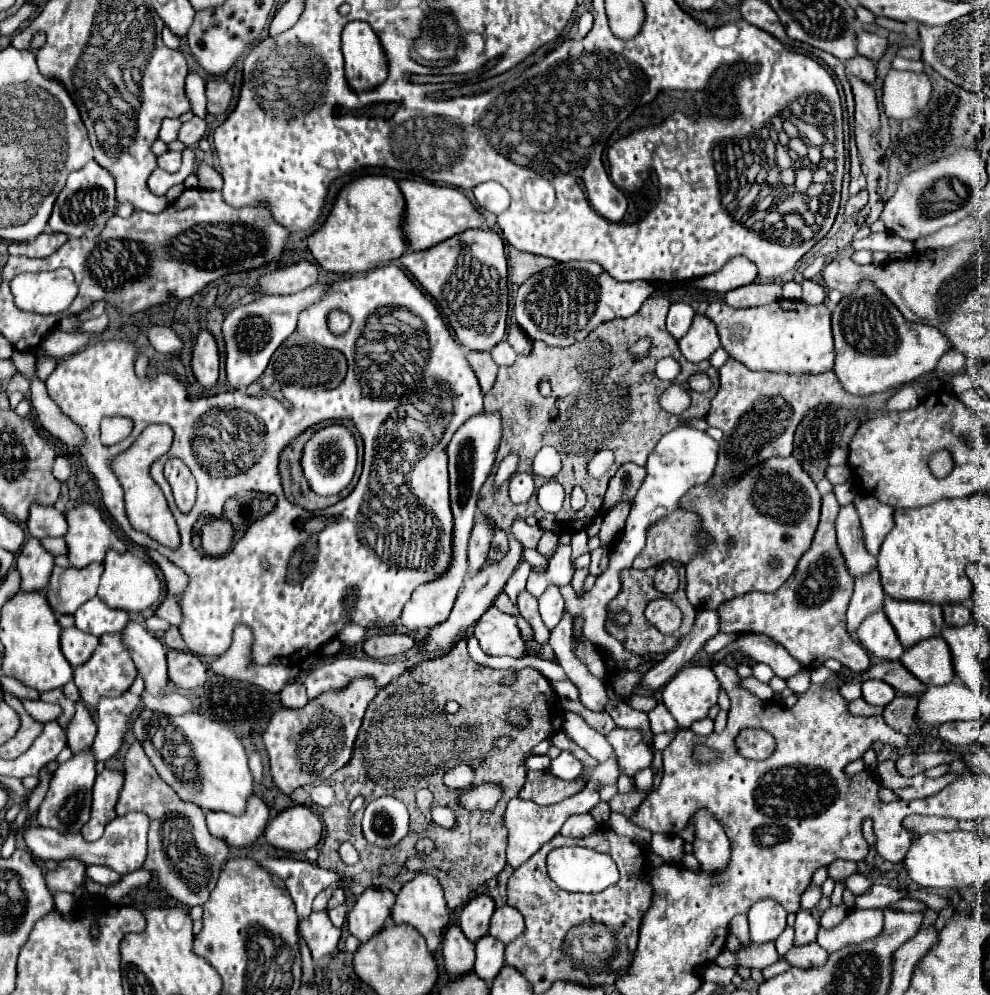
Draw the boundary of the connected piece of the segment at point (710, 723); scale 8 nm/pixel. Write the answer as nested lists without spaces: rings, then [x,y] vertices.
[[[707,717],[703,720],[694,722],[690,729],[699,736],[707,736],[714,730],[714,721]]]

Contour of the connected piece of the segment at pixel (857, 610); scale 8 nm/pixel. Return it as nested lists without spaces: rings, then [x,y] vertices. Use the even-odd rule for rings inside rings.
[[[877,570],[867,574],[865,578],[859,578],[855,582],[855,592],[847,608],[847,630],[855,632],[869,614],[881,610],[883,600],[885,600],[885,592],[881,588]]]

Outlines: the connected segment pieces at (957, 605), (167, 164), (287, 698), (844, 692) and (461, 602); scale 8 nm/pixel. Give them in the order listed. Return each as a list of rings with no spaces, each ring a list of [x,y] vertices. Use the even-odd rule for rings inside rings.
[[[947,602],[943,606],[943,618],[949,626],[963,626],[971,620],[971,608],[961,602]]]
[[[165,152],[157,156],[157,166],[167,172],[177,172],[181,166],[181,152]]]
[[[297,682],[287,684],[285,690],[281,690],[279,696],[281,696],[281,704],[283,704],[285,708],[291,708],[291,710],[295,710],[295,708],[303,708],[303,706],[307,704],[305,686],[303,686],[303,684],[297,684]]]
[[[853,682],[853,684],[849,684],[849,686],[841,686],[839,694],[841,694],[841,696],[847,700],[847,702],[857,700],[857,698],[861,698],[861,684]]]
[[[509,532],[509,552],[503,556],[503,560],[493,562],[493,564],[481,568],[481,570],[474,574],[466,572],[463,590],[461,590],[461,594],[457,596],[457,602],[455,602],[455,606],[453,606],[453,614],[451,614],[441,626],[437,626],[437,628],[433,628],[433,630],[429,632],[427,646],[425,646],[425,650],[423,650],[421,654],[439,650],[441,646],[449,646],[449,642],[453,642],[453,638],[457,638],[457,634],[459,634],[461,630],[467,630],[471,624],[475,624],[475,622],[485,614],[485,610],[493,604],[495,596],[497,596],[499,592],[503,592],[505,582],[509,580],[509,576],[513,574],[513,570],[519,566],[521,558],[523,558],[523,544],[513,536],[513,532]]]

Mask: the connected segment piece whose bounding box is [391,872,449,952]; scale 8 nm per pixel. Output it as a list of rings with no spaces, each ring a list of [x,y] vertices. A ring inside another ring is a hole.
[[[419,872],[413,880],[405,882],[403,888],[397,894],[395,904],[393,904],[391,918],[393,918],[395,924],[411,924],[413,928],[417,928],[421,932],[421,936],[427,940],[427,948],[431,952],[435,952],[439,942],[441,942],[443,930],[445,930],[445,926],[449,922],[449,910],[445,906],[443,890],[441,890],[441,884],[437,882],[437,878],[431,876],[431,874]]]

